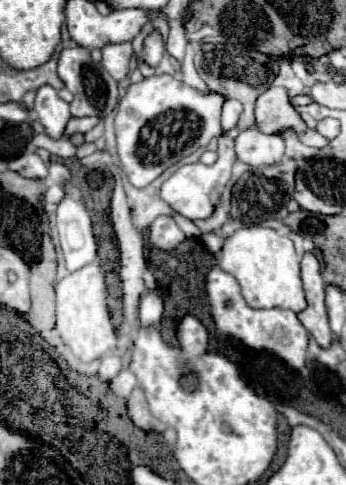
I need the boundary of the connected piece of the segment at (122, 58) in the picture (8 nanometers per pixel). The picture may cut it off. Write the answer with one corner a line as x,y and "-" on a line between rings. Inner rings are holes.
130,43
104,45
104,47
102,47
102,65
106,67
106,71
108,71
116,81
122,81
122,79
128,75
130,57
132,57
132,45
130,45

